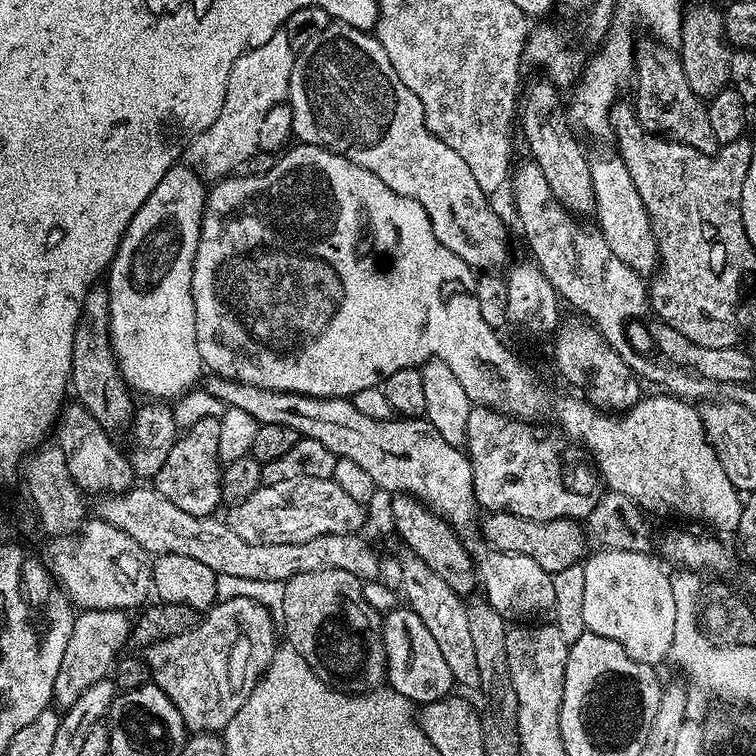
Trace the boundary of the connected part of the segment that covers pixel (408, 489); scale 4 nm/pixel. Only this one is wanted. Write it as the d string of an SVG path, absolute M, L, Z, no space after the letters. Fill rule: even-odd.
M215 374L207 378L209 380L206 389L214 399L220 400L229 408L246 410L246 414L250 414L250 418L254 418L257 425L290 426L290 430L297 432L301 438L322 442L322 446L326 446L326 450L330 450L337 458L349 459L370 474L377 489L385 488L388 494L407 494L415 500L420 500L432 513L441 516L451 528L465 530L464 528L475 522L478 505L474 494L472 463L457 445L446 442L446 438L442 438L442 434L438 434L438 430L434 430L434 426L426 418L391 418L378 421L356 410L348 398L331 400L303 396L297 392L275 392L258 386L240 384L236 380L225 380L224 377Z

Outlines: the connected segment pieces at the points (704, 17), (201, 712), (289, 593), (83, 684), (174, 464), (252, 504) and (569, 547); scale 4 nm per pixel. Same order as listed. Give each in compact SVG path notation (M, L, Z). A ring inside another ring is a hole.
M692 4L685 7L680 17L680 39L678 55L682 62L682 70L686 74L686 82L690 82L690 90L707 102L717 96L723 88L729 87L730 45L724 38L724 14L712 4Z
M250 598L221 600L205 611L202 619L190 630L174 638L166 638L148 645L146 659L148 669L152 672L151 683L158 685L166 694L166 698L174 702L189 733L223 733L230 718L234 718L234 714L242 710L246 698L250 698L254 686L270 666L272 656L278 647L276 636L278 640L278 625L272 620L264 605Z
M310 570L306 574L294 574L290 579L283 581L285 588L285 597L283 599L282 613L284 613L284 623L282 625L282 636L287 643L298 654L302 654L302 658L306 658L306 662L310 666L310 670L314 670L314 674L319 680L327 684L329 688L335 688L338 692L346 692L349 694L363 694L372 692L375 688L381 687L385 683L388 675L388 667L386 666L386 650L384 649L384 625L382 623L381 613L376 612L370 603L363 598L363 583L354 574L350 574L346 570Z
M90 608L77 615L74 630L70 630L70 639L66 641L66 650L62 653L62 666L58 666L58 675L54 677L52 704L57 709L63 710L74 706L74 702L83 691L111 673L118 654L125 651L130 640L130 616L129 620L128 616L127 611L114 608L106 610Z
M204 417L200 422L183 429L177 435L162 470L154 478L154 487L167 500L174 502L178 510L195 516L212 516L216 507L221 507L220 473L222 461L218 454L219 419Z
M290 478L290 482L266 484L254 490L250 498L227 509L229 528L251 544L306 542L322 534L356 534L364 524L365 505L346 493L333 479Z
M493 512L485 517L482 536L491 547L509 556L538 562L542 570L550 573L581 563L589 551L585 529L575 520L527 520L509 512Z

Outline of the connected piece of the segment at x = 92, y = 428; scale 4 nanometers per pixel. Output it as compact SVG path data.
M78 402L65 403L62 409L62 415L58 421L58 432L60 428L60 440L58 439L58 447L64 451L66 458L66 466L70 470L70 478L74 478L74 482L80 491L85 494L91 492L100 492L99 494L119 494L128 491L134 484L134 473L132 464L129 463L127 455L115 444L113 437L102 426L98 426L98 422L90 414L88 408L84 408Z

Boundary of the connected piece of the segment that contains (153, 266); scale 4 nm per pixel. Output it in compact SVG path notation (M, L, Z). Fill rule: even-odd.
M173 166L162 178L162 182L154 186L150 198L142 202L138 214L134 214L130 226L124 232L116 257L106 273L110 339L116 360L120 364L120 373L133 393L140 395L141 392L144 398L151 398L156 402L172 402L184 396L197 387L196 379L202 373L196 337L192 271L204 217L206 184L203 184L205 181L191 167L180 167Z

